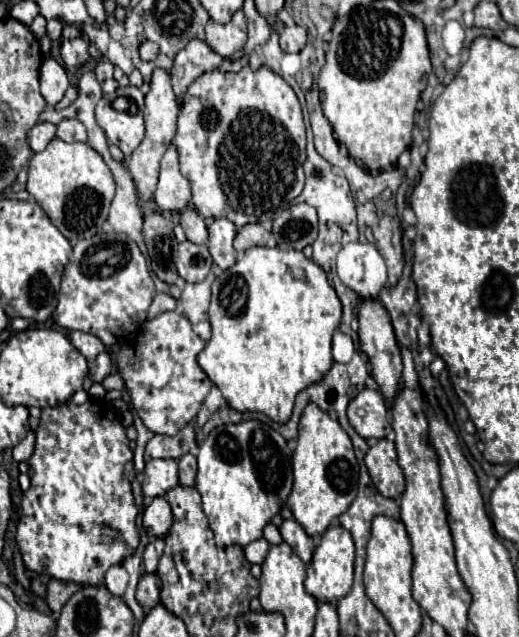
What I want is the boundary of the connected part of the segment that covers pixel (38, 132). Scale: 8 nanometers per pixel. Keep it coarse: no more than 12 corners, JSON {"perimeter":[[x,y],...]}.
{"perimeter":[[40,122],[28,132],[32,152],[42,152],[54,136],[56,126]]}

